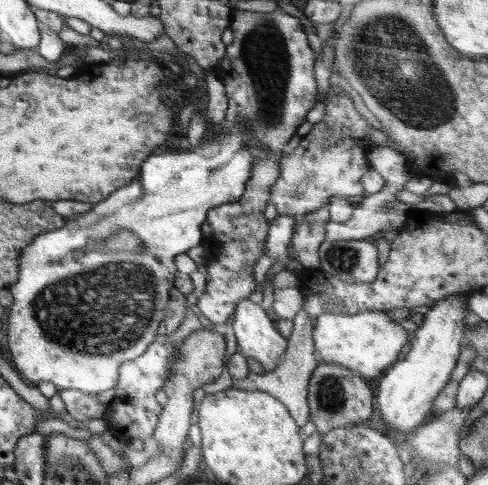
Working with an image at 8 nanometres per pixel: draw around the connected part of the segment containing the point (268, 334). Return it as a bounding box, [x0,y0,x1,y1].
[232,298,287,371]

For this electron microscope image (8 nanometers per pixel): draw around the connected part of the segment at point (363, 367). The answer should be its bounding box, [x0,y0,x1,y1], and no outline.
[314,310,413,381]

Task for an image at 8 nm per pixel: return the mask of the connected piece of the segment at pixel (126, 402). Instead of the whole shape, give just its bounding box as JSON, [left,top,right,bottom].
[105,334,178,443]

